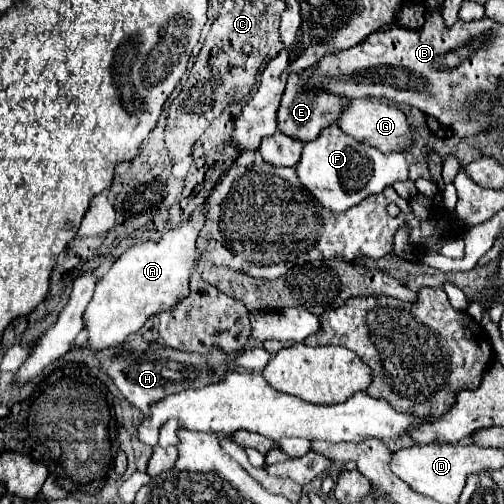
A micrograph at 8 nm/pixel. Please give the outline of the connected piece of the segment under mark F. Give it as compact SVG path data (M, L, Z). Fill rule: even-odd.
M339 124L325 126L321 134L305 142L303 156L297 164L297 176L301 184L319 200L319 204L331 212L345 212L371 194L379 194L385 186L397 180L409 178L409 162L405 154L383 154L349 134L339 130Z

